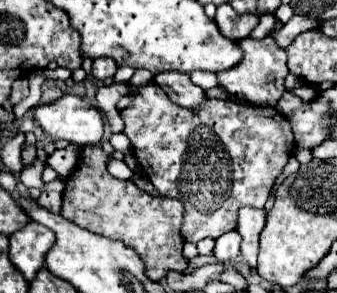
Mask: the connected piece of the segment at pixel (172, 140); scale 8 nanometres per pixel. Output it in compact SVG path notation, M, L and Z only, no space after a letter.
M156 83L140 87L136 91L136 101L122 109L120 117L124 121L124 135L132 143L134 157L158 195L180 199L184 203L186 213L182 223L182 237L190 243L198 243L206 237L218 239L220 235L234 231L238 209L244 205L262 209L268 201L274 179L282 173L294 149L290 123L273 107L242 107L232 101L210 99L206 107L200 107L198 111L184 109L176 107L176 103L172 103L168 95L156 87Z

